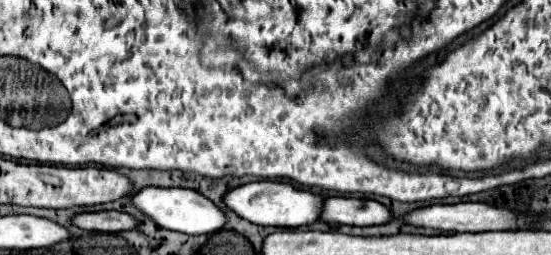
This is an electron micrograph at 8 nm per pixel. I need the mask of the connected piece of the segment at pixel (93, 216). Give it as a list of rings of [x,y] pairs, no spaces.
[[[97,211],[97,213],[81,213],[75,215],[73,223],[85,231],[105,231],[105,233],[119,233],[129,231],[139,225],[135,217],[123,211]]]

